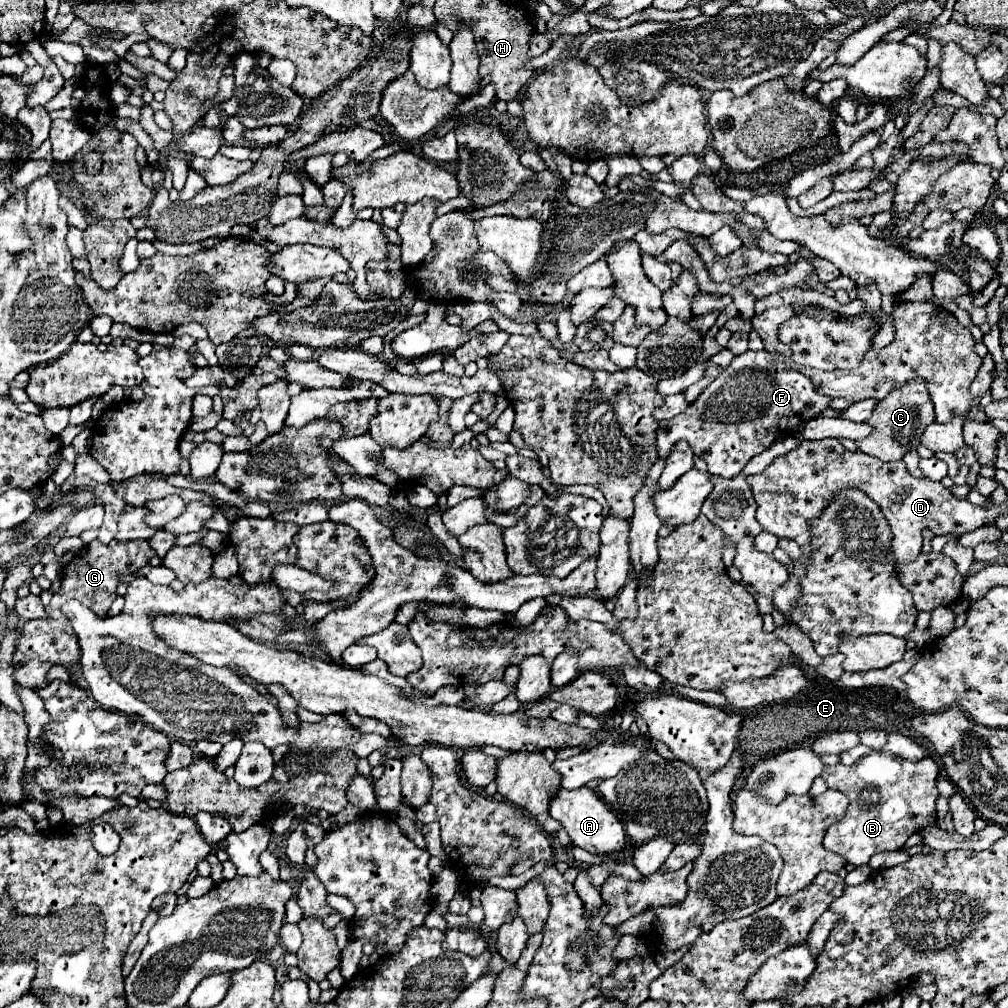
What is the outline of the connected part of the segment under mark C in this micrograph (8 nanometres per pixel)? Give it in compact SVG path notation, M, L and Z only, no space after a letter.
M913 378L905 386L891 390L889 396L877 402L873 414L867 418L867 424L873 428L865 440L857 440L857 450L869 456L875 456L883 462L901 460L909 450L915 450L921 444L921 434L925 426L935 420L935 410L931 396L927 392L923 378Z

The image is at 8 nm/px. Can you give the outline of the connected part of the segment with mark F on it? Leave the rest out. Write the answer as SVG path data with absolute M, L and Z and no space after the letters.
M747 350L745 354L739 354L733 358L729 368L725 368L719 378L679 416L661 420L657 428L657 456L667 458L671 448L679 442L685 440L693 448L697 456L701 456L707 466L709 474L721 476L721 478L735 478L741 474L743 466L763 450L767 450L775 440L789 436L791 428L795 424L801 424L809 418L817 418L823 410L829 408L831 398L819 396L817 390L813 388L813 382L803 376L801 372L787 372L787 366L783 362L781 354L769 354L765 350L761 352L751 352Z

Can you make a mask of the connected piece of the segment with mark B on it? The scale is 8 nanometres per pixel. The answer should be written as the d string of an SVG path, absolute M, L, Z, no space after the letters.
M869 752L865 754L859 762L855 762L853 766L845 766L845 764L835 764L835 766L825 766L821 778L827 782L829 788L837 788L841 790L847 798L849 798L849 810L845 814L845 820L841 820L839 824L832 825L828 828L823 840L823 846L839 856L843 856L849 864L853 866L861 866L867 864L869 858L875 852L883 852L883 850L901 850L907 842L907 838L933 824L937 814L935 814L935 802L939 796L937 790L937 778L939 778L939 766L935 764L933 758L923 758L919 762L909 762L903 758L897 758L893 754L887 752Z

